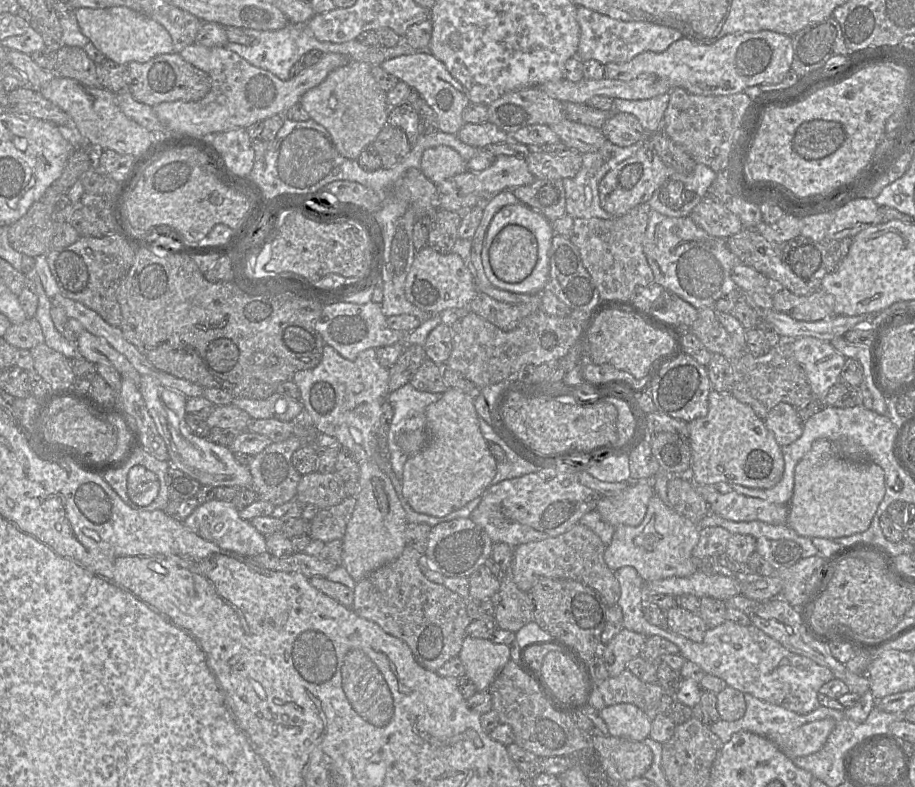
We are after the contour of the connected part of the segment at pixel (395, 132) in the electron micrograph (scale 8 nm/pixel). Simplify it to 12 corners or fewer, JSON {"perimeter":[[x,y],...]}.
{"perimeter":[[388,124],[373,146],[383,168],[401,162],[412,148],[405,132]]}

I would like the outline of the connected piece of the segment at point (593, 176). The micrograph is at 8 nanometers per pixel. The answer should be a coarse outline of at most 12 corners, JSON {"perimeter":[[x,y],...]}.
{"perimeter":[[607,140],[582,154],[573,178],[562,180],[573,219],[614,218],[601,207],[599,183],[644,143]]}

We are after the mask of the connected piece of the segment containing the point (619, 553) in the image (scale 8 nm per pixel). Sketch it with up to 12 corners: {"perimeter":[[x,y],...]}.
{"perimeter":[[654,494],[604,560],[645,582],[688,577],[699,524]]}

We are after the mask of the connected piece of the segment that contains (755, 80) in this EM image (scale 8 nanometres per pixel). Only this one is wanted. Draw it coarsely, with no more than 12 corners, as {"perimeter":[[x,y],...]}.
{"perimeter":[[770,30],[609,63],[605,78],[657,75],[725,96],[780,83],[791,36]]}

